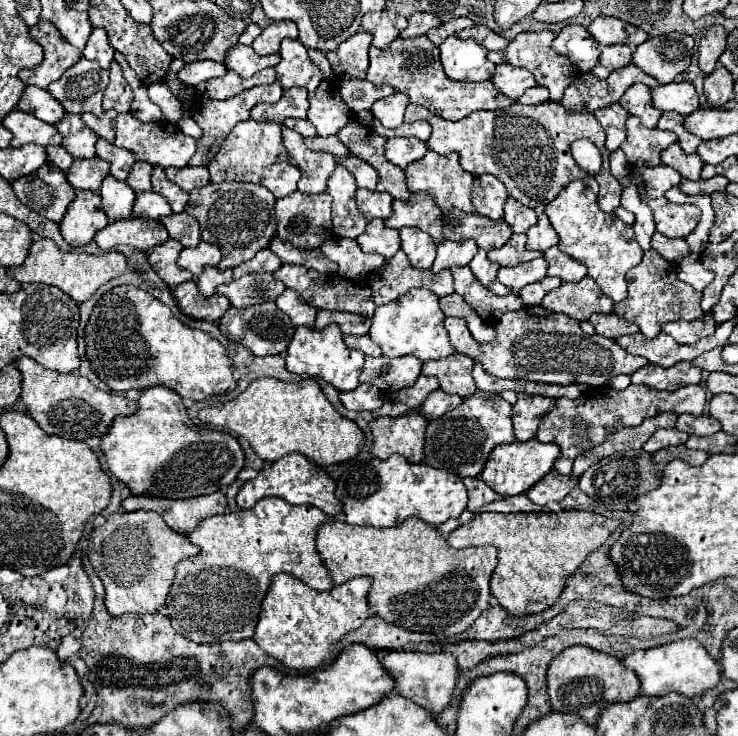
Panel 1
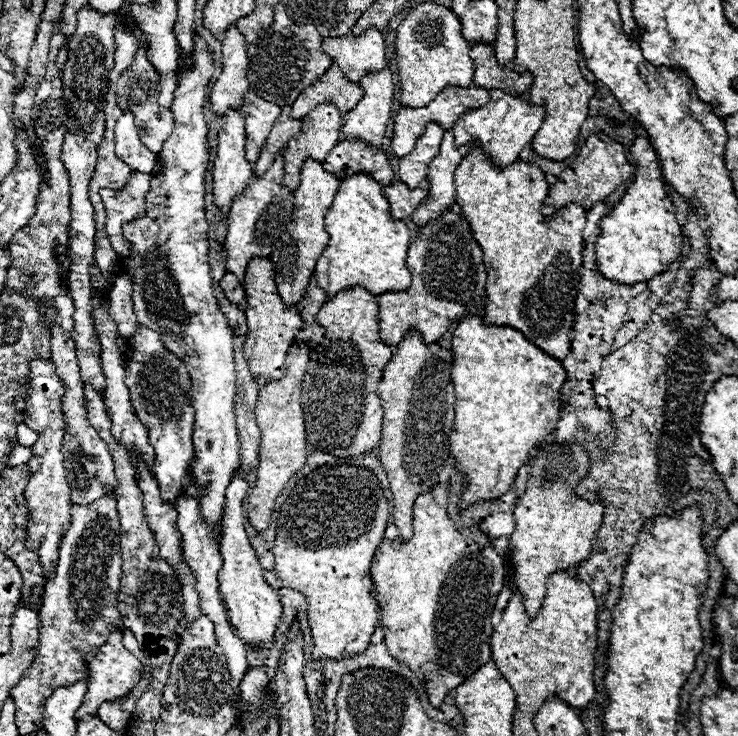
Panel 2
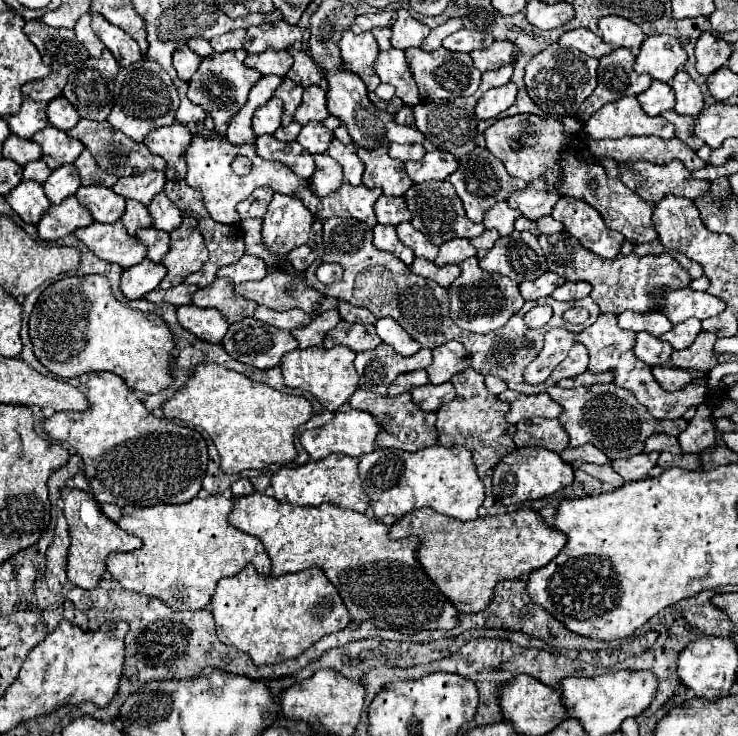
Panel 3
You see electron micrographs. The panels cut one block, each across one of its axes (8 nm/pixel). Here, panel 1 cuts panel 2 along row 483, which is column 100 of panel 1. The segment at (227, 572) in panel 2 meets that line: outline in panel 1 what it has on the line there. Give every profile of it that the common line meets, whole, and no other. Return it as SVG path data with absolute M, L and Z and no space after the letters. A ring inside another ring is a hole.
M130 218L108 224L96 234L94 240L102 250L112 250L116 244L128 244L148 252L150 248L166 242L168 232L158 220L154 222L146 218Z

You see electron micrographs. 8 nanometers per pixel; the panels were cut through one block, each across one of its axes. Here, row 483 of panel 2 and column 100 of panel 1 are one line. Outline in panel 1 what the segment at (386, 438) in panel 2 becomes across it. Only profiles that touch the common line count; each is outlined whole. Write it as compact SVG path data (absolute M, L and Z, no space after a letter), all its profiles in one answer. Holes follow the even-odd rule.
M22 356L16 360L16 368L22 372L22 402L28 406L30 416L46 434L54 434L70 440L88 440L92 436L104 436L110 424L120 414L134 414L138 410L136 402L122 394L106 392L96 388L90 380L78 374L60 374L42 368L38 362Z

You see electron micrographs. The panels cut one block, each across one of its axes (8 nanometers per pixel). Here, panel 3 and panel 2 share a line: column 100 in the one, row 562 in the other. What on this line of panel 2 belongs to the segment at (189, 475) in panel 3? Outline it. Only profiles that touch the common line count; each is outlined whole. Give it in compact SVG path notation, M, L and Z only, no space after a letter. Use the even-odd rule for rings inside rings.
M436 484L414 502L414 530L408 542L382 540L374 554L370 576L374 582L374 594L380 606L380 624L384 628L384 642L394 658L408 664L414 674L426 678L428 700L432 706L440 706L444 696L470 678L482 664L492 660L490 638L492 638L492 616L496 596L502 590L504 560L496 552L490 538L482 532L480 524L470 528L456 528L448 514L450 484Z

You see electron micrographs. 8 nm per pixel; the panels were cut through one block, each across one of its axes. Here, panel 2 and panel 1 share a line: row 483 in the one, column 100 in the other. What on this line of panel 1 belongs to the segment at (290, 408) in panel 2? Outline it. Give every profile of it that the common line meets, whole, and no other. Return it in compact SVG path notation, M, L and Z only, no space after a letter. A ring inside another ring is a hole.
M42 238L32 242L28 258L24 260L22 266L12 270L12 278L18 280L20 284L26 282L42 282L42 284L50 284L60 288L62 292L66 292L74 302L86 302L102 284L118 278L124 274L126 270L126 256L122 252L106 252L102 256L76 256L76 254L84 254L84 252L62 252L52 240Z

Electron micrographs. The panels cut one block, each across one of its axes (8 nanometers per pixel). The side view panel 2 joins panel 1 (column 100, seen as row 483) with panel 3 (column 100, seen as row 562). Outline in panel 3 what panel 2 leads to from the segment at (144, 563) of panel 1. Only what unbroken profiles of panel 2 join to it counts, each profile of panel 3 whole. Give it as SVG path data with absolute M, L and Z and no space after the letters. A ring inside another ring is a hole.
M60 488L60 496L64 500L64 516L68 520L68 528L70 528L70 548L68 548L68 562L66 562L66 576L72 584L76 584L78 588L90 590L94 586L98 586L102 574L106 572L106 556L110 552L128 552L128 550L138 550L142 540L138 540L136 536L126 534L124 530L118 528L116 522L110 522L98 502L94 500L94 496L90 492L84 490L76 490L76 488Z

